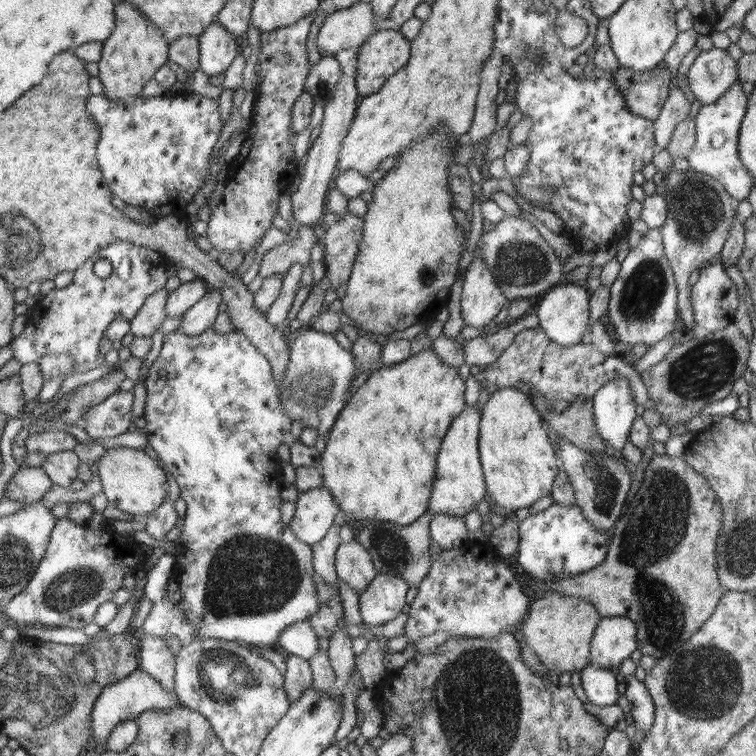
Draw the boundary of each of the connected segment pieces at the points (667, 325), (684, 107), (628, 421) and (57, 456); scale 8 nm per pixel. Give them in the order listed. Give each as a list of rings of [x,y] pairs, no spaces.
[[[650,229],[641,236],[638,245],[630,249],[621,263],[619,276],[609,289],[611,293],[605,320],[619,336],[619,349],[629,351],[635,344],[654,346],[670,336],[679,316],[677,284],[665,257],[659,229]]]
[[[676,88],[669,91],[659,117],[653,121],[656,157],[660,151],[666,152],[675,126],[688,118],[690,106],[682,90]]]
[[[626,378],[606,382],[596,392],[592,410],[596,432],[614,450],[623,450],[629,440],[630,430],[637,418],[636,404]]]
[[[72,451],[53,452],[41,465],[42,470],[52,479],[53,484],[70,488],[74,479],[78,479],[78,467],[81,461]]]

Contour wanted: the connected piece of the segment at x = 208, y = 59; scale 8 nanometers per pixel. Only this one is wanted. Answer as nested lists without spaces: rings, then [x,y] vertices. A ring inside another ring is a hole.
[[[211,22],[199,34],[199,65],[208,77],[224,74],[236,51],[236,38],[220,23]]]

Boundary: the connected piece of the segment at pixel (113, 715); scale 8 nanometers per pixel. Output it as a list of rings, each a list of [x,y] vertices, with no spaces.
[[[136,669],[131,672],[126,678],[107,684],[102,692],[98,695],[95,702],[95,710],[91,714],[91,729],[93,730],[94,740],[98,744],[98,751],[106,751],[106,746],[103,746],[107,742],[107,738],[110,736],[111,730],[120,722],[126,720],[135,720],[140,716],[141,712],[146,710],[152,710],[153,708],[160,708],[162,710],[168,710],[179,705],[179,698],[177,694],[165,691],[165,688],[157,682],[155,678],[152,678],[150,674]]]

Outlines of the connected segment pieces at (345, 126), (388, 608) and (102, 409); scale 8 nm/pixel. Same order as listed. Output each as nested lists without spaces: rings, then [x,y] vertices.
[[[342,49],[334,56],[338,59],[343,73],[339,78],[335,95],[324,107],[321,132],[318,138],[310,144],[312,148],[308,149],[304,157],[302,181],[297,186],[296,192],[291,195],[293,219],[299,226],[314,227],[321,223],[322,217],[326,214],[326,193],[332,188],[332,180],[338,172],[337,166],[343,138],[348,134],[357,109],[356,100],[358,100],[359,96],[355,83],[357,49],[350,49],[348,51]]]
[[[378,573],[359,594],[360,614],[366,625],[382,626],[402,613],[409,584],[398,575]]]
[[[117,391],[90,408],[83,416],[88,437],[95,441],[97,438],[114,438],[126,433],[132,420],[133,404],[132,391]]]

